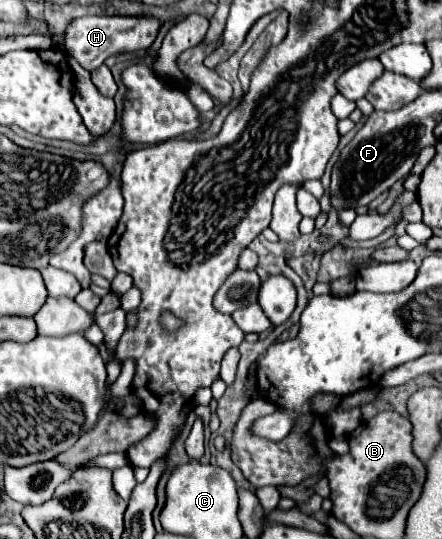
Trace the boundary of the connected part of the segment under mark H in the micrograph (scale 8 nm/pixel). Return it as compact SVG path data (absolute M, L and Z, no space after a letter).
M84 16L76 18L66 30L66 52L82 64L84 70L94 72L108 56L150 48L160 30L160 20L154 16Z

